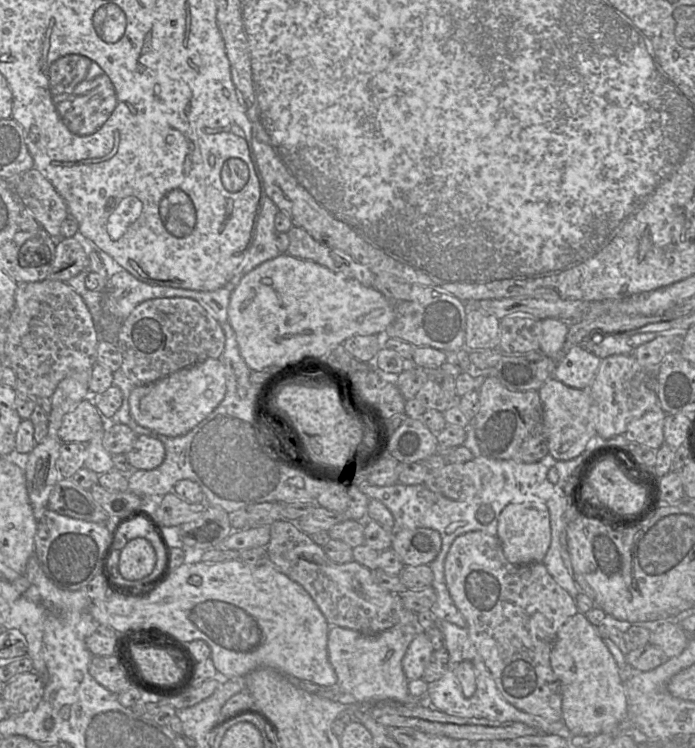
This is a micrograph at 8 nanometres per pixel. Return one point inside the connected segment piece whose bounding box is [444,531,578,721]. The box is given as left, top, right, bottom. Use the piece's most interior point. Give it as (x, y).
(513, 612)

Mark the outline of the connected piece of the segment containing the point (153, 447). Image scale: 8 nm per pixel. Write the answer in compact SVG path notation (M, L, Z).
M138 435L125 457L134 470L153 470L164 461L165 448L155 438Z

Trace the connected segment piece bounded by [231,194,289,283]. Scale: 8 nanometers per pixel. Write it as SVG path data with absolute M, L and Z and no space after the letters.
M262 194L255 219L251 242L237 268L235 283L246 273L263 262L287 254L289 244L287 232L278 232L275 228L275 216L279 209L275 203Z

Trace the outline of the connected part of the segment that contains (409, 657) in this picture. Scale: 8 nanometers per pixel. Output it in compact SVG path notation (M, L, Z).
M424 632L414 637L402 660L403 671L408 680L422 678L434 651L432 642Z

